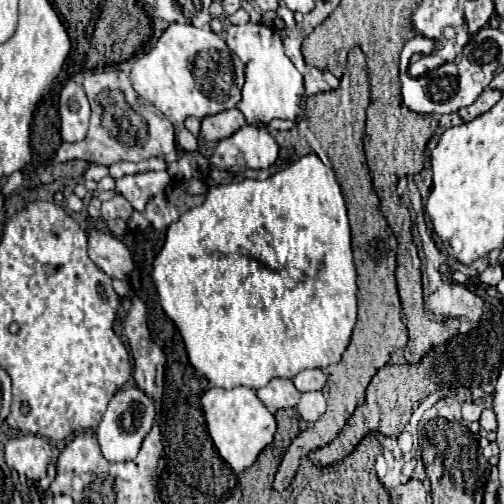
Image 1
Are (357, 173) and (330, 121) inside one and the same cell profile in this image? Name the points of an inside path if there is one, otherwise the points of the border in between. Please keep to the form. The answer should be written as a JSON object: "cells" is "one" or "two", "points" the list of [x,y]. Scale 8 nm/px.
{"cells":"one","points":[[349,143]]}

